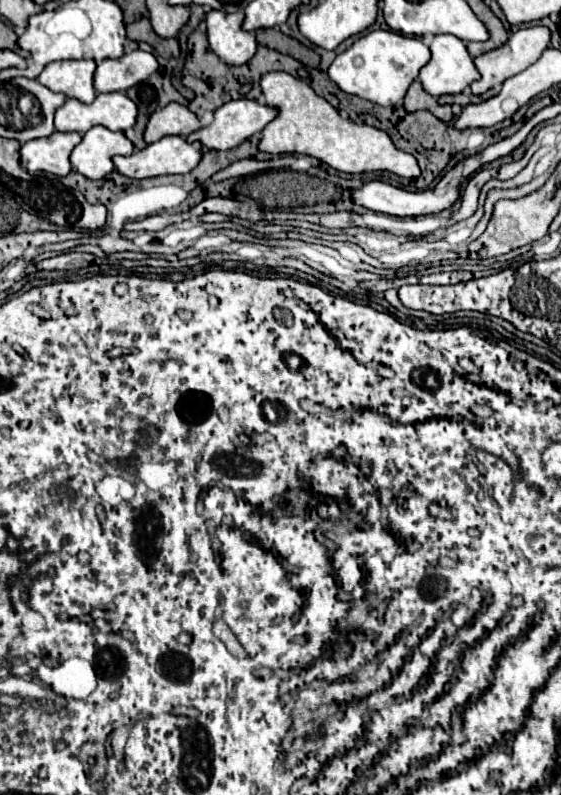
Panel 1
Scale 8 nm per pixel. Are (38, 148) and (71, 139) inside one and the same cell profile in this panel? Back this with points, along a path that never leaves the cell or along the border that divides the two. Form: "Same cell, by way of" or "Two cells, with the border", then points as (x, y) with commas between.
Same cell, by way of (54, 148)

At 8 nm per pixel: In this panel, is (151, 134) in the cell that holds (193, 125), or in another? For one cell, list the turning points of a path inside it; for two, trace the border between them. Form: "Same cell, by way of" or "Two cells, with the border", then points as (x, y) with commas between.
Same cell, by way of (172, 122)

